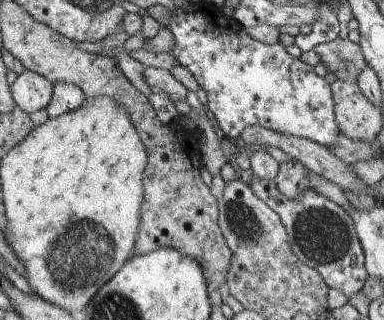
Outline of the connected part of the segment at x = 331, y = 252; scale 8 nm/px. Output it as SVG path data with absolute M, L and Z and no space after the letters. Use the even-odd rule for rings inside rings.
M258 176L246 177L255 195L279 214L293 251L300 261L316 269L329 288L341 290L348 298L357 295L363 289L368 273L353 218L341 206L314 189L288 198L277 187L275 180Z

